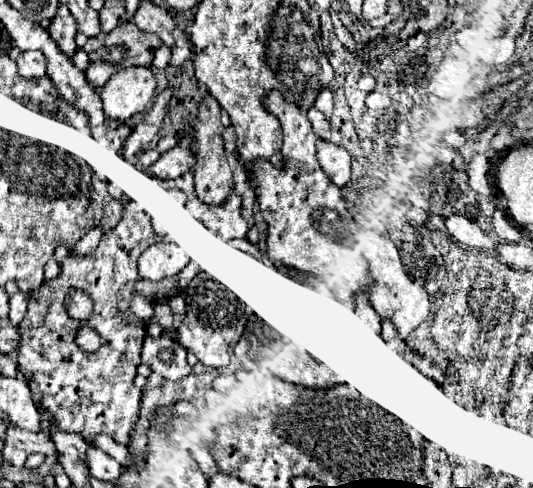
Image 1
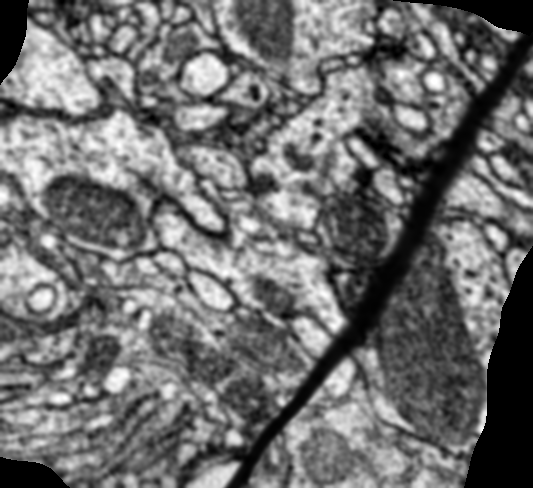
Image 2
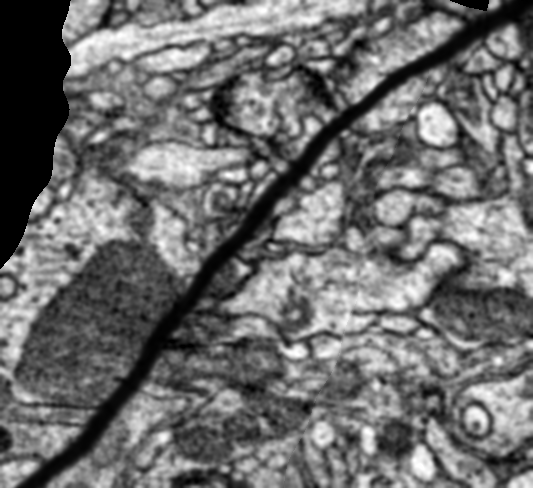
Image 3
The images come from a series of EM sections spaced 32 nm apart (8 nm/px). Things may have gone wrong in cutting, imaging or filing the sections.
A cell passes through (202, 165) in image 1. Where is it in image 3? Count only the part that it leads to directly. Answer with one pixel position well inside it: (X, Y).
(393, 208)

